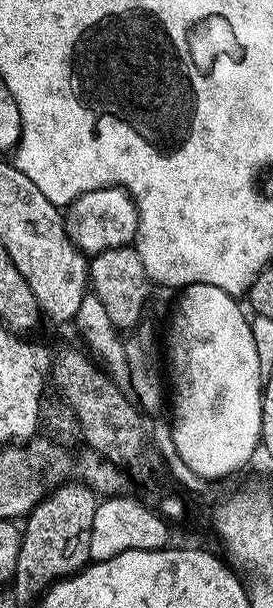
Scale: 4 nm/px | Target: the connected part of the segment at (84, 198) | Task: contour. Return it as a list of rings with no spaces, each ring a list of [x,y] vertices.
[[[99,188],[93,192],[84,192],[75,197],[68,206],[69,208],[66,208],[68,237],[85,257],[98,256],[115,248],[126,248],[135,241],[140,212],[132,195],[123,188]]]

